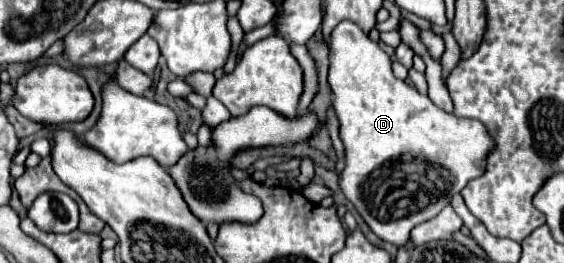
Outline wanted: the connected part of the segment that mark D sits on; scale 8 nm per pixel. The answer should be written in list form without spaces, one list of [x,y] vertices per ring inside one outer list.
[[[351,21],[339,23],[329,37],[329,85],[333,89],[333,109],[341,121],[341,139],[345,143],[341,189],[371,231],[383,241],[401,247],[415,225],[433,219],[449,205],[455,193],[485,171],[487,157],[491,149],[495,149],[495,141],[485,125],[475,119],[461,119],[453,113],[445,113],[413,85],[397,79],[391,71],[389,55]]]

